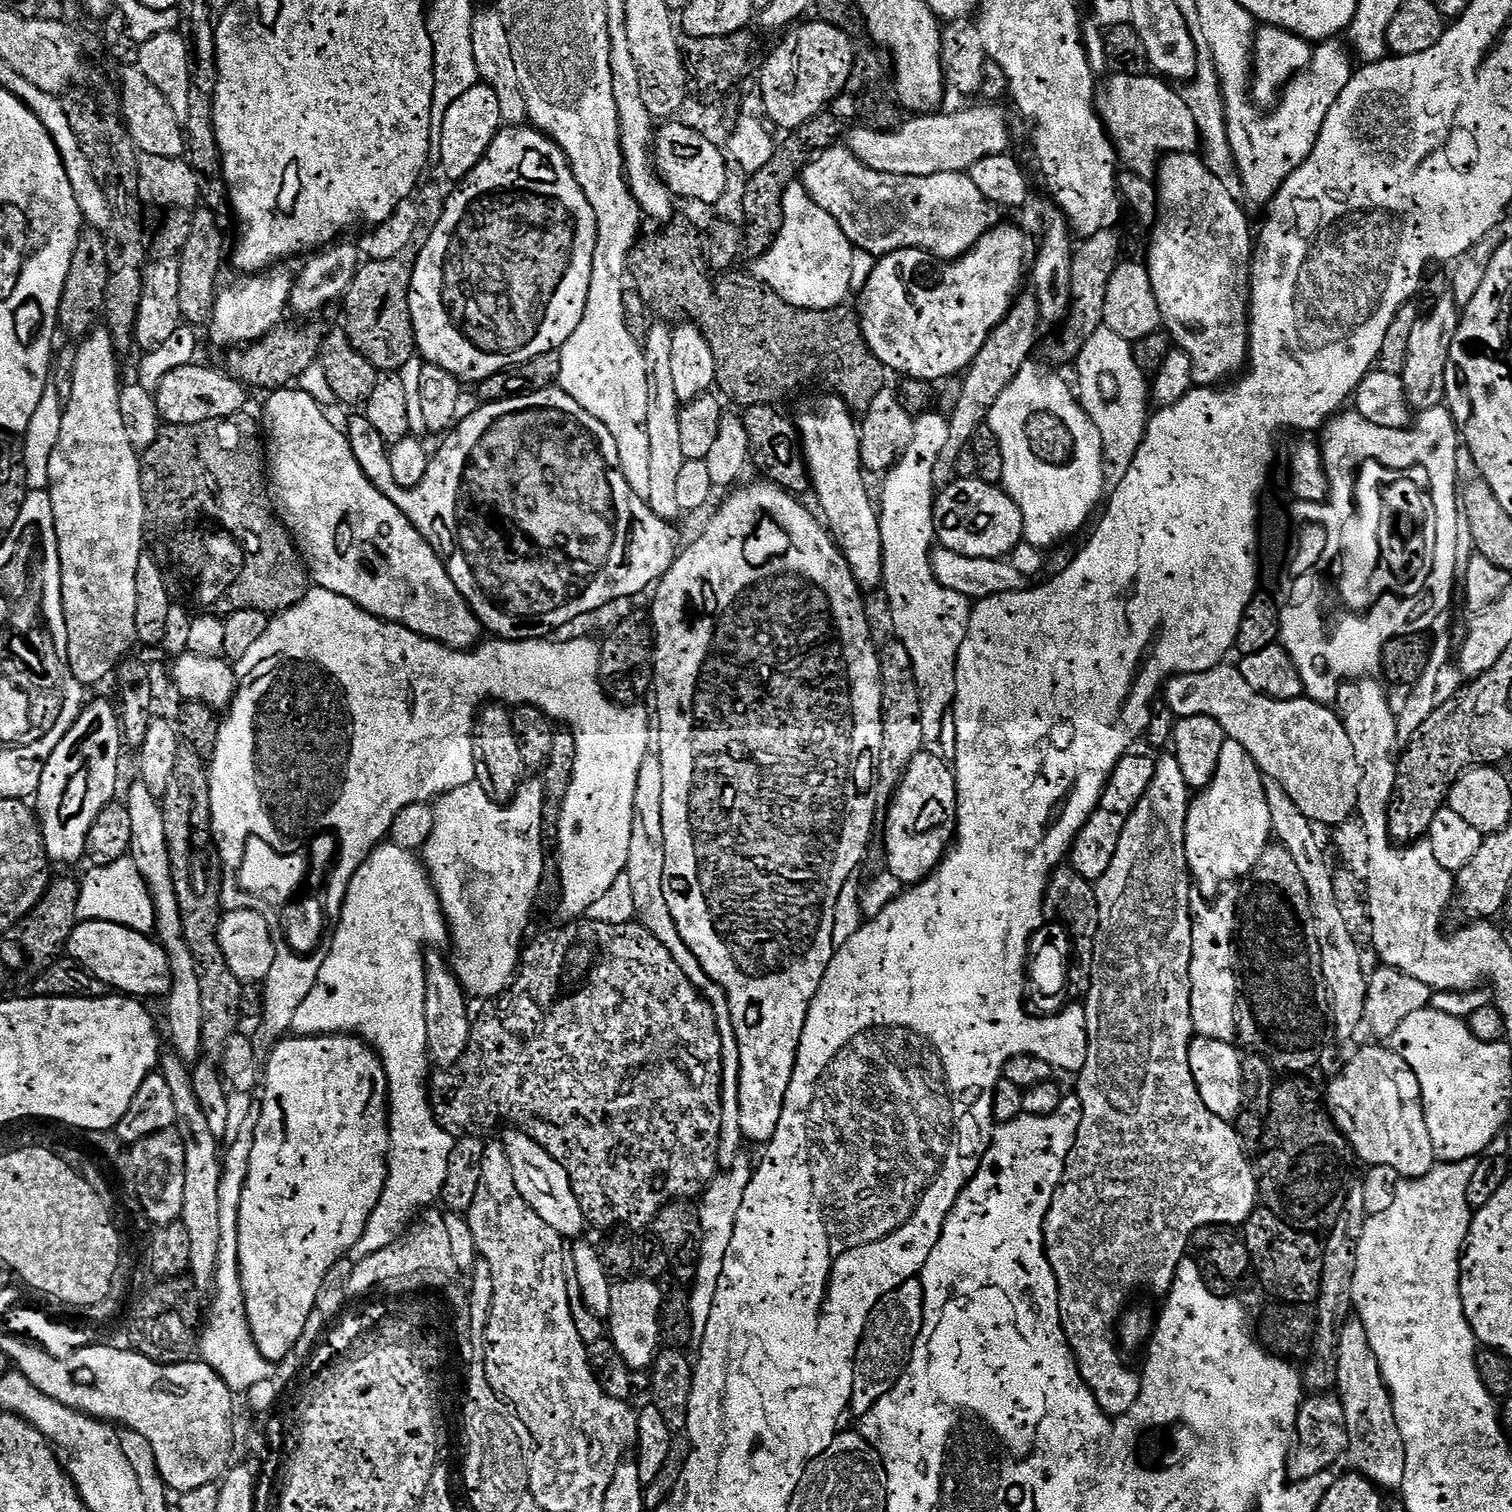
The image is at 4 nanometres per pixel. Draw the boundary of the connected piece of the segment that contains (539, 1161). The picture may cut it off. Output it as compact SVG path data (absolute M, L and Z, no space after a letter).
M519 1130L511 1131L502 1136L502 1143L514 1174L514 1186L518 1186L518 1194L522 1194L534 1214L538 1214L538 1218L542 1218L542 1222L546 1222L546 1226L550 1226L558 1235L565 1238L583 1237L580 1235L586 1229L584 1211L574 1194L566 1170L548 1151L538 1146L534 1138Z

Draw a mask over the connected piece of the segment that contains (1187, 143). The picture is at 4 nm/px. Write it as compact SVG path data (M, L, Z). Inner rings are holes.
M1115 73L1109 78L1111 80L1105 90L1103 87L1096 105L1121 165L1139 176L1150 178L1157 173L1159 162L1165 154L1199 149L1200 129L1194 114L1173 85L1154 74ZM1136 124L1140 124L1140 128L1136 128Z

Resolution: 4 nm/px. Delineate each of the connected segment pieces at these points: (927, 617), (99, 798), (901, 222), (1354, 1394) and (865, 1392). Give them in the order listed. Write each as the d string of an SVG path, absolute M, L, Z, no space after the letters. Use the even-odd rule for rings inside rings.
M929 410L915 417L914 438L910 446L900 456L900 461L883 477L884 493L878 496L880 533L884 551L884 583L882 592L892 599L892 624L896 627L895 639L906 646L912 655L912 665L916 668L918 694L922 702L922 718L925 733L939 733L950 709L956 702L956 663L962 642L968 633L968 620L972 616L973 605L967 596L950 590L934 574L932 553L938 540L938 487L934 480L934 466L937 465L950 437L947 415Z
M96 700L75 717L68 735L58 742L58 750L50 754L34 797L34 811L40 821L49 861L76 864L85 859L90 828L115 797L112 795L120 780L120 746L122 725L117 705L115 708L108 700Z
M835 146L809 162L803 170L802 183L810 198L814 198L814 202L818 202L818 206L822 206L822 210L842 226L852 247L861 253L869 252L872 258L887 256L903 248L920 248L937 258L955 260L971 251L990 227L988 199L978 186L974 186L971 175L963 172L929 176L886 174L866 166L848 147Z
M1350 1318L1342 1326L1338 1354L1336 1355L1338 1378L1335 1391L1340 1397L1344 1413L1346 1414L1346 1434L1348 1435L1348 1451L1346 1460L1361 1476L1367 1477L1382 1490L1388 1488L1403 1489L1404 1475L1406 1474L1406 1446L1402 1446L1402 1434L1398 1434L1398 1422L1394 1418L1392 1395L1388 1393L1388 1386L1378 1366L1378 1358L1370 1348L1370 1338L1366 1336L1366 1326L1358 1318Z
M919 1279L902 1282L890 1294L886 1294L876 1303L876 1308L868 1318L868 1327L864 1329L864 1336L860 1339L860 1350L856 1354L856 1373L852 1387L851 1415L859 1418L882 1398L882 1394L889 1392L902 1378L908 1369L908 1359L920 1331L924 1325L924 1288Z

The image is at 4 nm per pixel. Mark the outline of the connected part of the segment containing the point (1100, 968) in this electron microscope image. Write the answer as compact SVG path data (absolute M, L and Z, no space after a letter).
M1174 754L1159 757L1156 760L1156 773L1146 794L1142 794L1138 806L1130 814L1118 838L1118 846L1114 850L1110 870L1106 870L1106 874L1102 874L1102 878L1095 881L1094 887L1098 898L1098 934L1093 950L1090 988L1083 1001L1086 1030L1088 1031L1088 1049L1084 1069L1078 1074L1082 1122L1078 1126L1076 1141L1066 1158L1060 1185L1057 1186L1054 1198L1050 1202L1050 1210L1046 1214L1044 1223L1044 1249L1058 1282L1058 1310L1068 1345L1078 1362L1078 1370L1089 1390L1094 1394L1098 1406L1113 1418L1126 1414L1130 1406L1138 1402L1142 1383L1141 1373L1137 1369L1135 1372L1124 1361L1123 1354L1125 1353L1118 1339L1118 1325L1126 1308L1124 1303L1128 1300L1128 1292L1141 1288L1144 1292L1153 1292L1154 1295L1160 1296L1159 1298L1167 1297L1168 1291L1172 1289L1172 1284L1176 1281L1178 1266L1186 1258L1187 1252L1184 1251L1187 1248L1189 1251L1190 1241L1195 1233L1202 1228L1213 1226L1243 1226L1250 1218L1250 1214L1258 1207L1258 1176L1254 1171L1253 1161L1251 1164L1247 1154L1244 1153L1246 1145L1240 1133L1229 1121L1218 1118L1210 1114L1210 1110L1206 1110L1206 1102L1202 1102L1202 1094L1198 1094L1198 1086L1190 1070L1190 1046L1194 1039L1192 1007L1190 1006L1194 881L1188 871L1188 859L1184 849L1189 803L1190 789L1186 778L1182 778L1182 766L1178 766L1178 758Z

